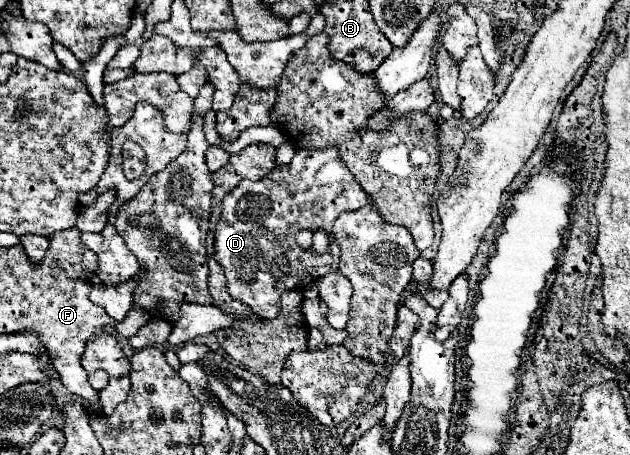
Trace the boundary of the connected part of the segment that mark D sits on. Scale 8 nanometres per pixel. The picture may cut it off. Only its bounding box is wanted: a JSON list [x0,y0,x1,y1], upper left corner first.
[215,146,367,320]

